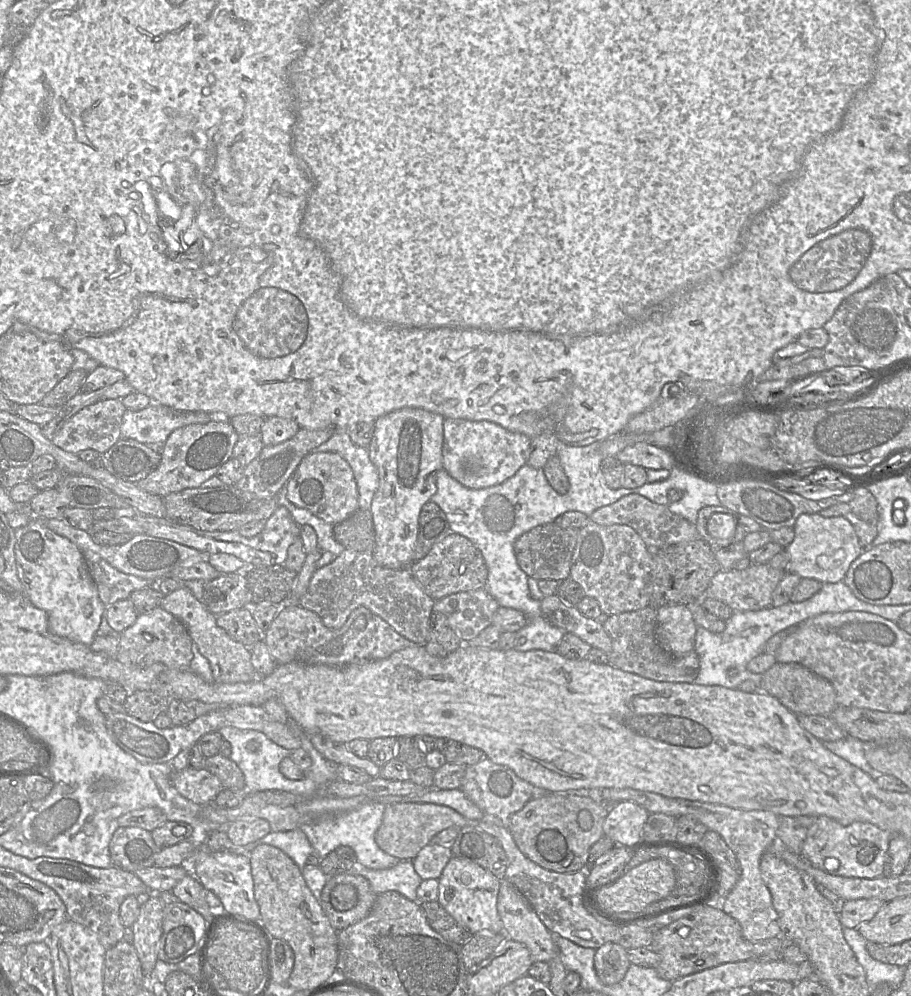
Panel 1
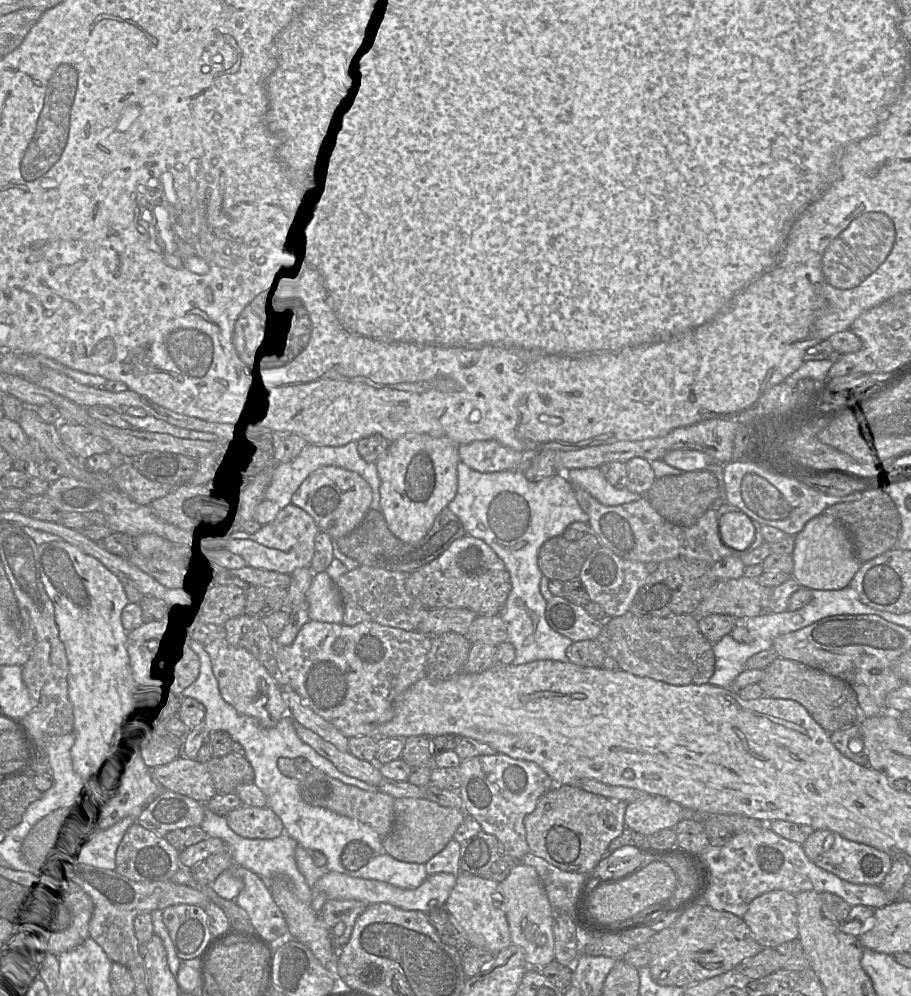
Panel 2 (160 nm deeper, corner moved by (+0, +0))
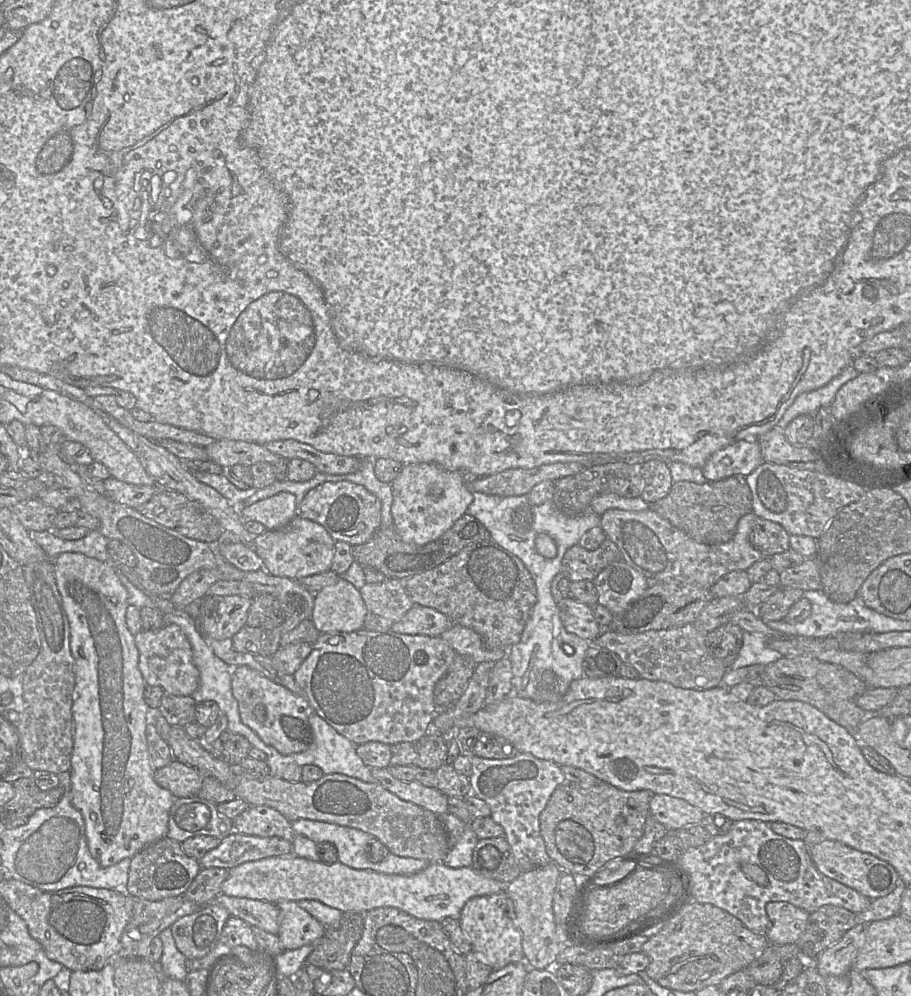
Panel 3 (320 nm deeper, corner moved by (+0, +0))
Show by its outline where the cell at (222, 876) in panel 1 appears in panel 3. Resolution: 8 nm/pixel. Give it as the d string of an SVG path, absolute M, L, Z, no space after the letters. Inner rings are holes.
M282 900L277 907L280 912L277 936L285 950L294 950L305 945L315 944L325 933L326 927L302 909L294 901Z

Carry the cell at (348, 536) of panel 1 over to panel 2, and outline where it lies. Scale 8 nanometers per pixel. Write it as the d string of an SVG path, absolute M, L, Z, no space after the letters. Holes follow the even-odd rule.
M444 508L420 541L405 543L389 530L381 511L370 509L362 522L352 532L336 539L336 541L343 554L361 565L408 575L439 557L453 541L465 535L467 535L466 531L458 517L449 508Z

